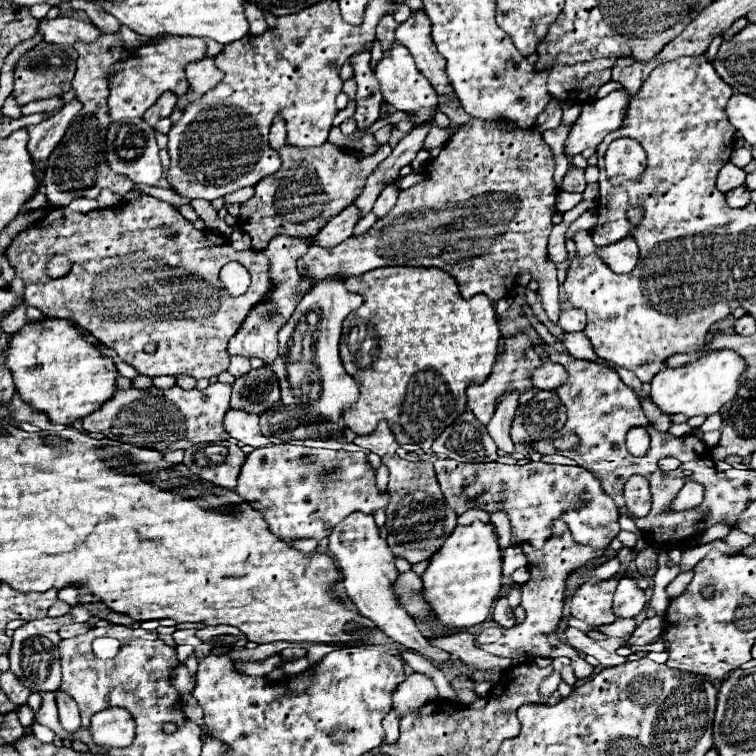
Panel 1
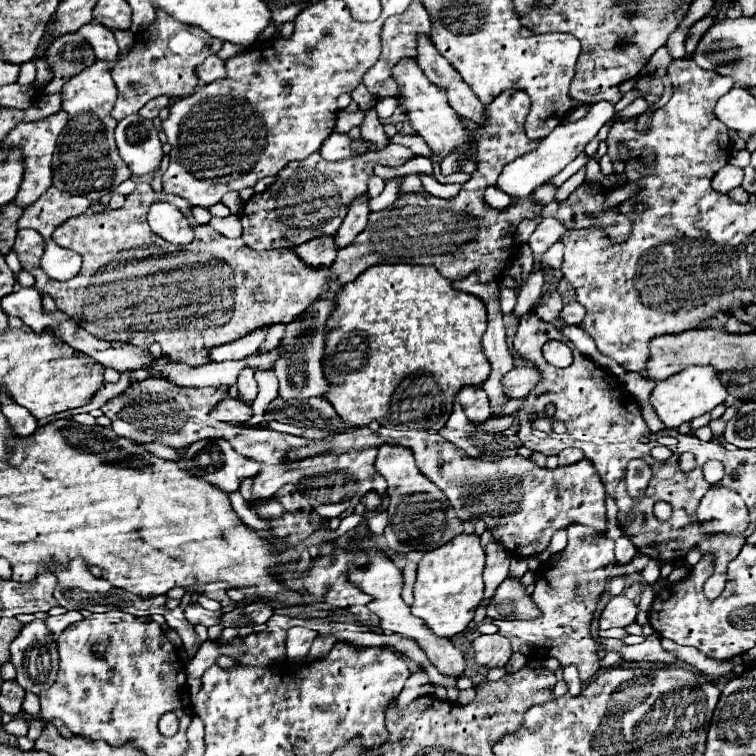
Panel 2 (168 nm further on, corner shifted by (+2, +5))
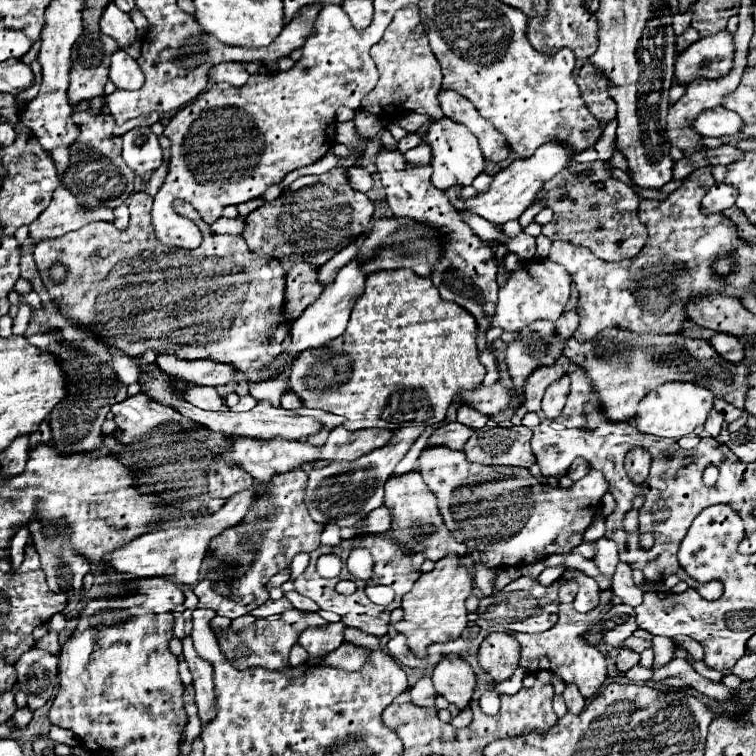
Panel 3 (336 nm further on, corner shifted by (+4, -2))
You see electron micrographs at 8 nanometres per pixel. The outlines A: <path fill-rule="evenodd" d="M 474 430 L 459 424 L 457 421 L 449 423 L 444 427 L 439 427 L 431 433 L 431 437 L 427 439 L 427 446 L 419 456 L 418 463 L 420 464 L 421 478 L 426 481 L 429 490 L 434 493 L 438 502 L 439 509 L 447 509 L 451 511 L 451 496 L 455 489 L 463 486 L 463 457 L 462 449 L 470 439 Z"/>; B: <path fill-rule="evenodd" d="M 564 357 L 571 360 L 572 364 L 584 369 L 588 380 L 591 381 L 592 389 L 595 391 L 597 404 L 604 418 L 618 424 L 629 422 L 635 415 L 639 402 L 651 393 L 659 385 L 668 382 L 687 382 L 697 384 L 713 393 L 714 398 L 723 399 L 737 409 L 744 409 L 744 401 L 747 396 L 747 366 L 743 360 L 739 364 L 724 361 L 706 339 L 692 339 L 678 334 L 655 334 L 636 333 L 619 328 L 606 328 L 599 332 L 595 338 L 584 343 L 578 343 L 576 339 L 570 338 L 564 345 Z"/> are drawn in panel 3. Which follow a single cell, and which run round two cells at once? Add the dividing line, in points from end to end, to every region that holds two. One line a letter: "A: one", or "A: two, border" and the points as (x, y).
A: two, border (426, 448), (439, 445), (461, 451)
B: one

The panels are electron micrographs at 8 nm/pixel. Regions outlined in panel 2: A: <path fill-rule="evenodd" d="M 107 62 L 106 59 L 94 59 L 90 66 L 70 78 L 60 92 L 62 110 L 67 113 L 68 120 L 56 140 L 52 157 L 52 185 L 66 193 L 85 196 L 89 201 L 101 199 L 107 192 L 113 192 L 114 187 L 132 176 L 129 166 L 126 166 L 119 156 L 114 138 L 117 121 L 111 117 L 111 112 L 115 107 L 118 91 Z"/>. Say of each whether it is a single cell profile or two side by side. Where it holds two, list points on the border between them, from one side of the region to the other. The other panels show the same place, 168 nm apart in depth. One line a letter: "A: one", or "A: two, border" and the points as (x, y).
A: one

